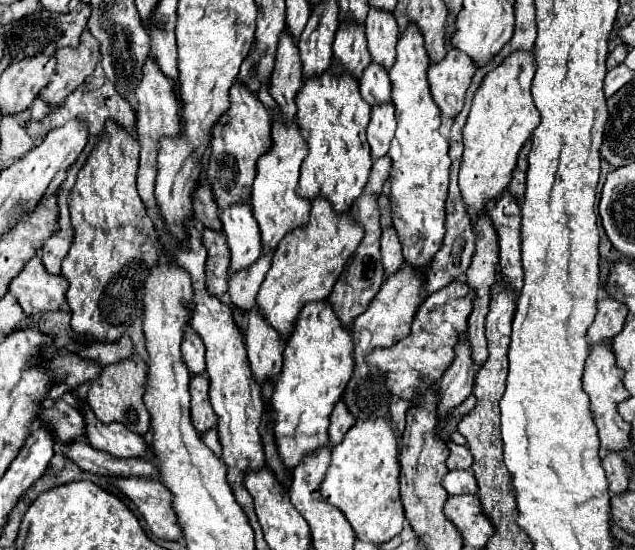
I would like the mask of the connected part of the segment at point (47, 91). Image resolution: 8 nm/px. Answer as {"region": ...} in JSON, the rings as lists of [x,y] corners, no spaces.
{"region":[[[84,31],[78,47],[62,47],[56,51],[56,69],[52,81],[40,91],[50,105],[60,105],[76,87],[84,83],[88,75],[100,63],[100,43],[92,37],[90,31]]]}

